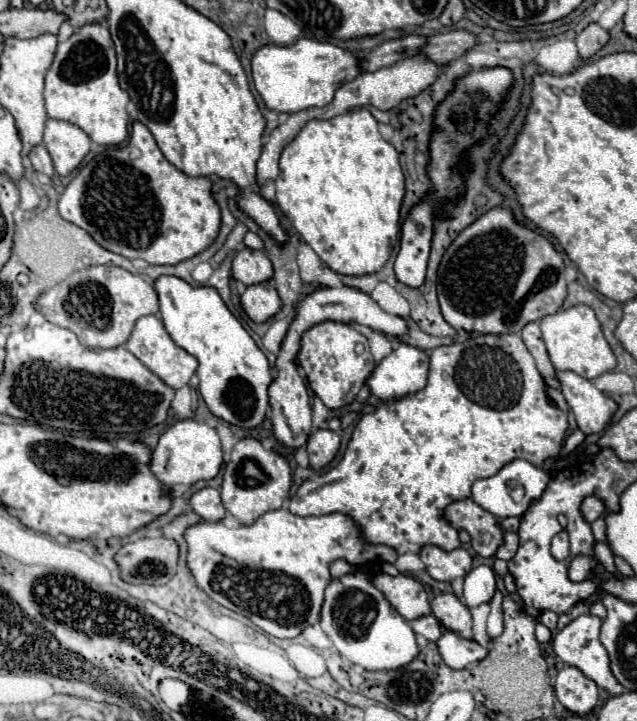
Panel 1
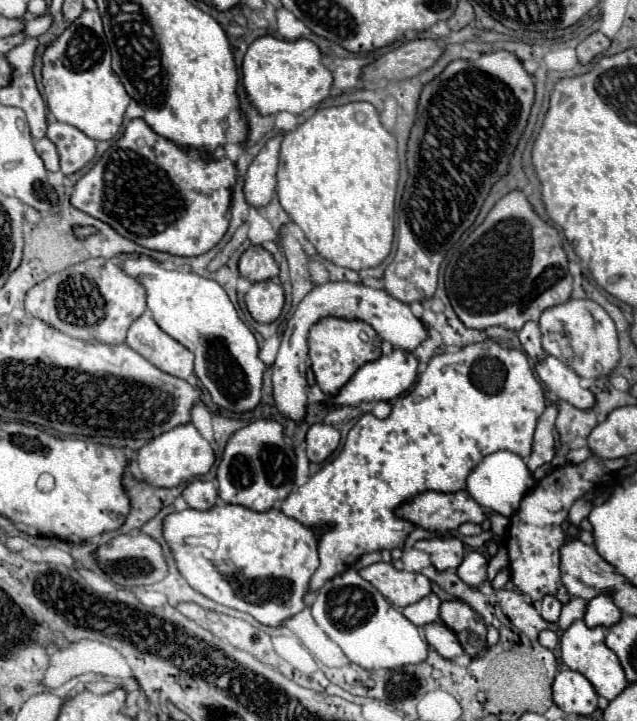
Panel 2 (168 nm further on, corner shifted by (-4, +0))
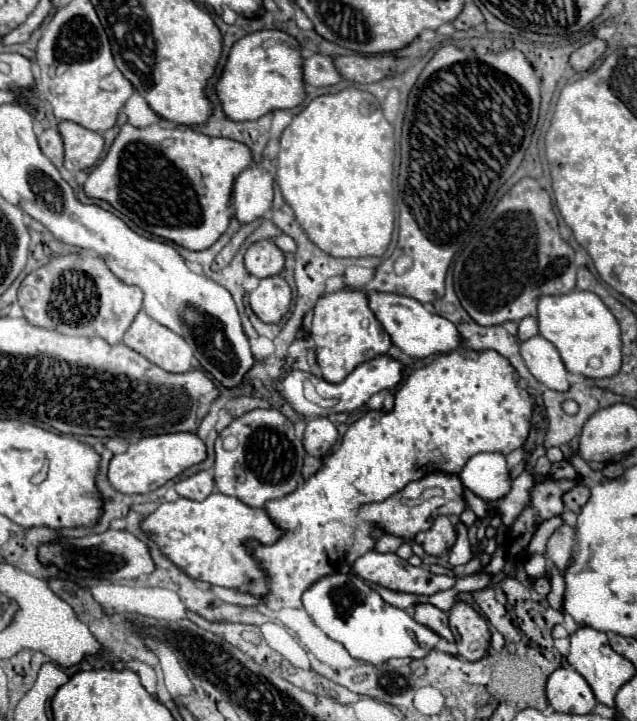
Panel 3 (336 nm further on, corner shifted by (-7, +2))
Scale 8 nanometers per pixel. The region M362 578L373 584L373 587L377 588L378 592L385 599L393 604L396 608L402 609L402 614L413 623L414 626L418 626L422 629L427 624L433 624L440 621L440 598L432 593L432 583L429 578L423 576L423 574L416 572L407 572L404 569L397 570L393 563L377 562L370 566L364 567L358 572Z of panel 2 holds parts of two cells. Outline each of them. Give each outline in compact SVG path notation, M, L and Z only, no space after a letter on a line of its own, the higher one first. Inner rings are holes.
M377 562L358 572L396 608L405 609L432 593L429 578L416 572L397 570L393 563Z
M431 593L429 596L425 596L423 600L406 606L405 609L402 609L402 614L405 615L414 626L422 629L427 624L440 621L441 601L435 593Z

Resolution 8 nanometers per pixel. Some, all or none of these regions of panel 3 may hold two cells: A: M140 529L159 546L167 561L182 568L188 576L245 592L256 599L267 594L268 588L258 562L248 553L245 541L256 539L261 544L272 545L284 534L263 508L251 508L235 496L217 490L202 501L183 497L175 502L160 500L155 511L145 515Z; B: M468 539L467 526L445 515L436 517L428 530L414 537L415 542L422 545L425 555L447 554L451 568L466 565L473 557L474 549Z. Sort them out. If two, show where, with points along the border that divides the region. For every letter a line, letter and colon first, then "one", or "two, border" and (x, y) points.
A: one
B: two, border (454, 520), (455, 541), (447, 554)

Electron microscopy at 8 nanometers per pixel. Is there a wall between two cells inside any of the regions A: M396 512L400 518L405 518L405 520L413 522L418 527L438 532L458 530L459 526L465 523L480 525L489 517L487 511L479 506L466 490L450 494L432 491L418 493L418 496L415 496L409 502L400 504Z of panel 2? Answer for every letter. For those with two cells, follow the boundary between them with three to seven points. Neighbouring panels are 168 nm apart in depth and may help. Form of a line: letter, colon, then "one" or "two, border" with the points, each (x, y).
A: one

